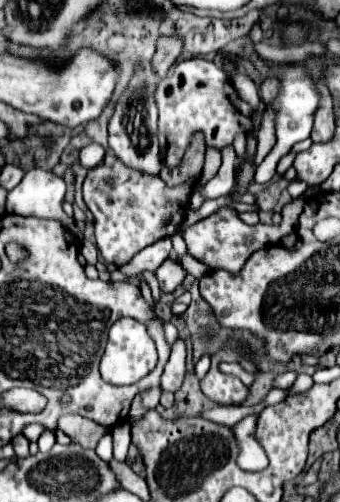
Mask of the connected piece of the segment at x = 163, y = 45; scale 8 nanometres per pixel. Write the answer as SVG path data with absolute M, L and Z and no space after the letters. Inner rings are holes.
M160 39L158 41L152 65L154 65L160 79L168 73L170 65L174 65L180 59L180 55L182 55L182 41L180 39Z

